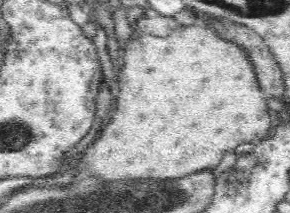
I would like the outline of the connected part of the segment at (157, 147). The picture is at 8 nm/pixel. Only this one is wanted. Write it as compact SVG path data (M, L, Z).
M197 20L192 26L180 25L173 30L172 34L164 38L141 33L139 38L127 39L123 42L124 64L122 64L122 69L118 70L119 73L117 73L119 92L117 98L113 101L114 106L111 113L107 116L108 120L106 120L100 129L94 144L83 152L86 156L79 156L75 160L75 163L71 165L72 167L74 166L75 176L68 184L87 179L88 177L100 177L102 181L146 179L149 182L160 179L167 183L170 179L182 178L186 175L201 171L202 169L213 169L220 164L222 156L224 156L226 152L234 151L238 145L243 143L255 144L270 136L272 124L267 114L269 108L266 99L268 96L260 88L260 83L258 83L252 61L250 61L242 46L227 42L220 36L217 36L217 33L213 32L212 29L206 30L206 28L207 26L200 24Z

